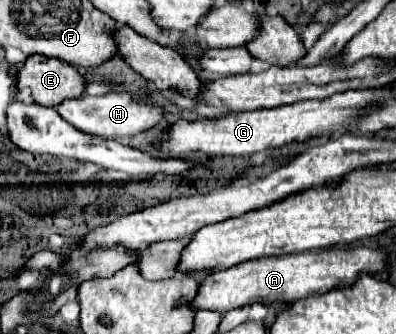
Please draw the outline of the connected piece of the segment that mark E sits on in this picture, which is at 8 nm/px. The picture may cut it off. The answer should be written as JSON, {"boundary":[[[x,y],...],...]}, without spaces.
{"boundary":[[[40,54],[28,56],[16,74],[16,90],[30,88],[40,106],[58,106],[66,98],[78,98],[84,92],[84,78],[70,64]]]}

